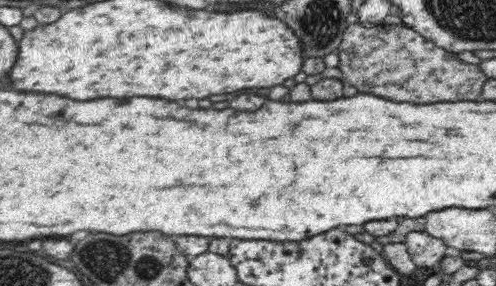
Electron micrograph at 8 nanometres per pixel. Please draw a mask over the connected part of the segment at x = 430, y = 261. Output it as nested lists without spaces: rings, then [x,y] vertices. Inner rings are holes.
[[[413,231],[406,236],[404,245],[411,259],[420,267],[437,268],[445,257],[447,247],[441,239],[436,239],[423,231]]]

